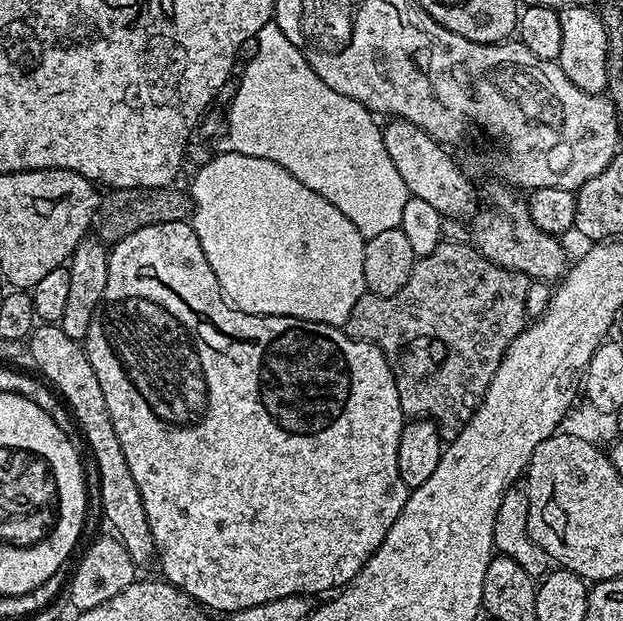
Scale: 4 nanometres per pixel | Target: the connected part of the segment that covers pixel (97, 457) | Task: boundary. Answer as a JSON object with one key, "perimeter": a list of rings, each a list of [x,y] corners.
{"perimeter":[[[40,325],[33,330],[26,346],[36,362],[35,370],[54,388],[57,395],[64,400],[73,419],[78,424],[79,434],[84,434],[88,447],[92,450],[92,459],[96,462],[96,475],[100,478],[100,507],[113,527],[115,538],[130,553],[137,565],[153,562],[156,546],[146,521],[146,509],[142,497],[134,485],[130,474],[130,465],[126,465],[126,453],[114,433],[114,421],[110,421],[110,409],[106,409],[106,397],[102,397],[102,385],[98,385],[98,373],[90,365],[90,357],[84,352],[77,340],[66,337],[59,325]]]}

